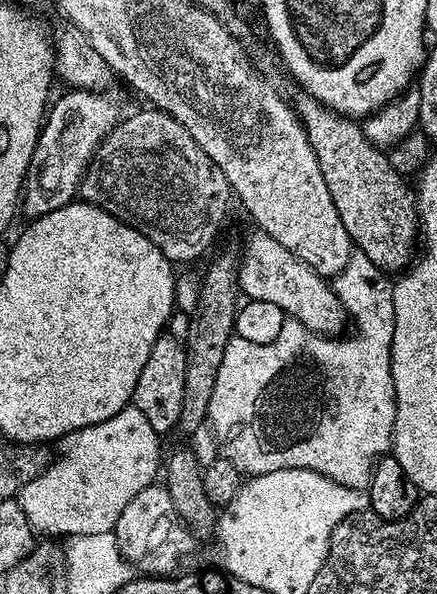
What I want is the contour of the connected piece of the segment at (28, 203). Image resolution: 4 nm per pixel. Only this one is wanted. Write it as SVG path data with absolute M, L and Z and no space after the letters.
M68 90L65 96L51 101L46 119L40 129L40 137L30 158L28 173L19 207L28 215L29 221L50 214L77 199L82 174L88 171L88 164L96 147L108 137L121 119L122 111L100 90Z

